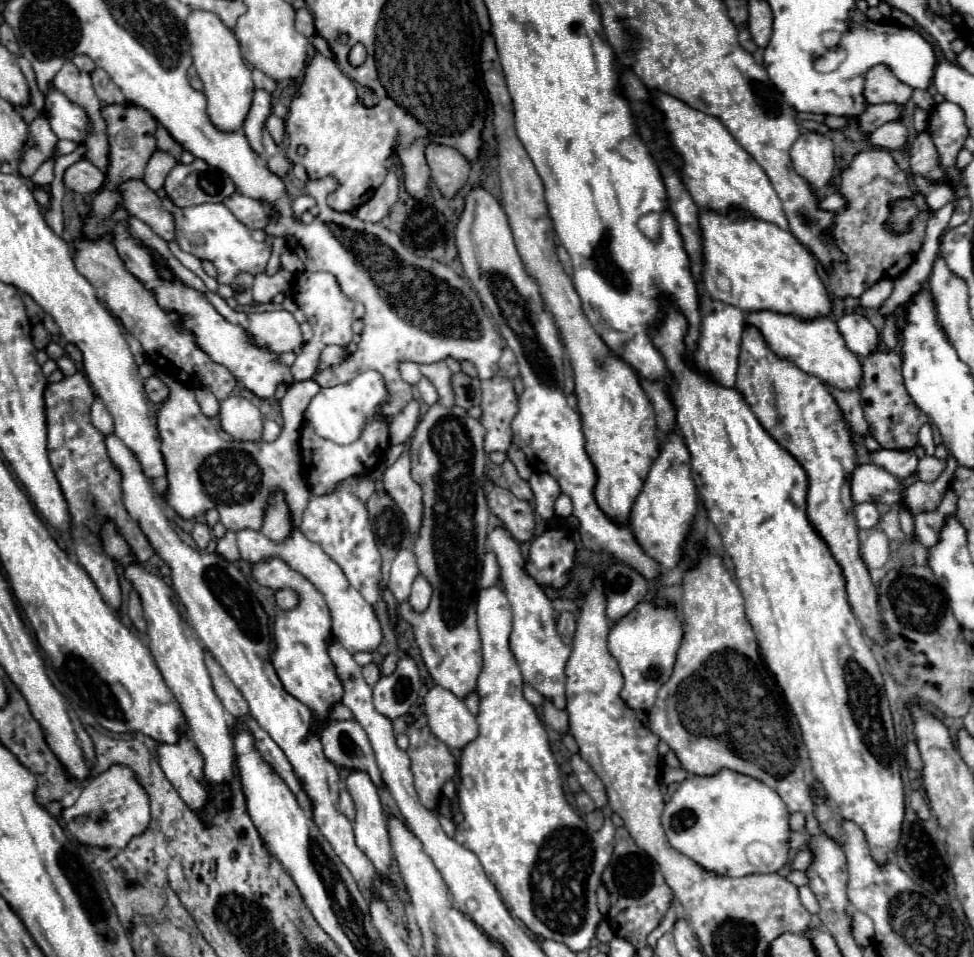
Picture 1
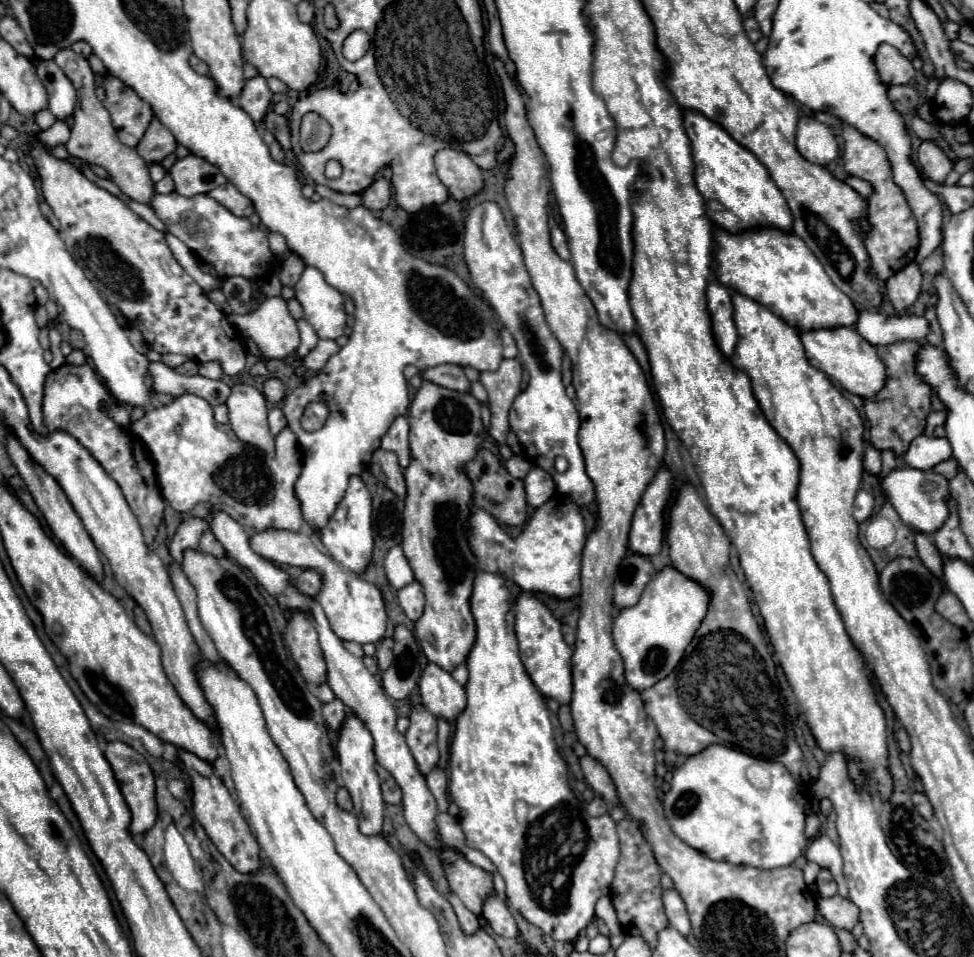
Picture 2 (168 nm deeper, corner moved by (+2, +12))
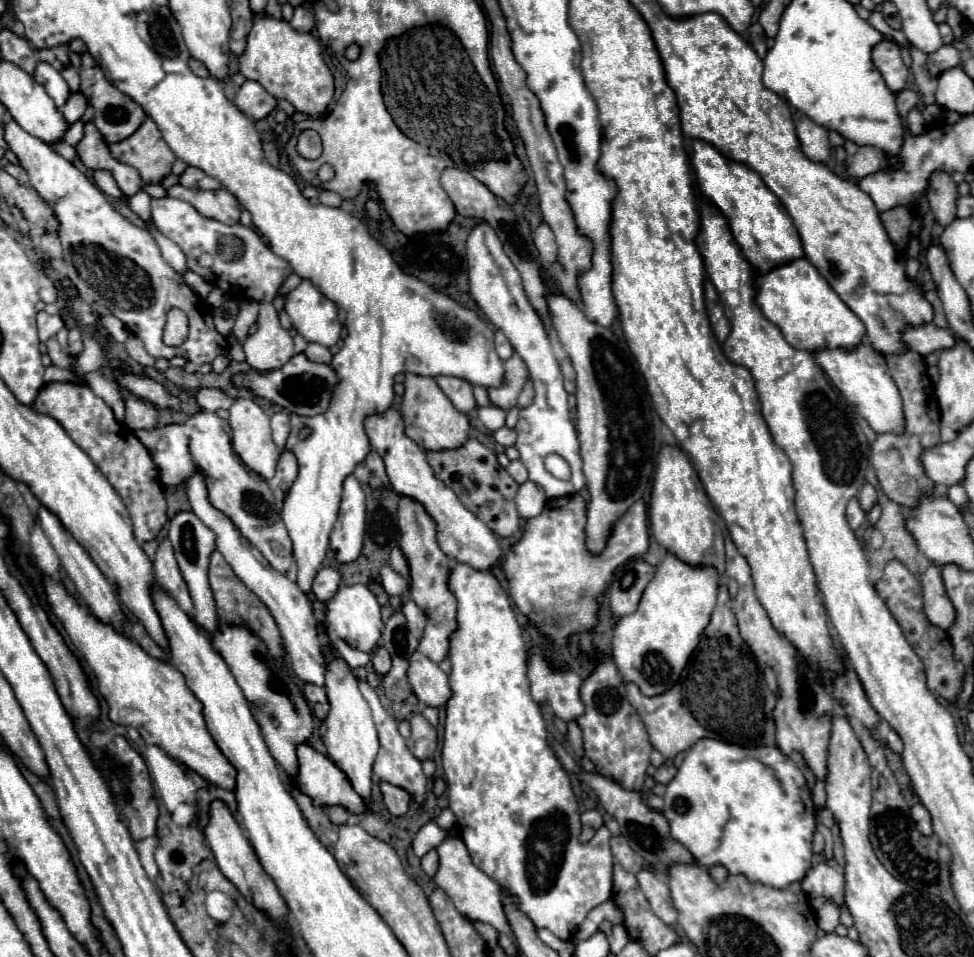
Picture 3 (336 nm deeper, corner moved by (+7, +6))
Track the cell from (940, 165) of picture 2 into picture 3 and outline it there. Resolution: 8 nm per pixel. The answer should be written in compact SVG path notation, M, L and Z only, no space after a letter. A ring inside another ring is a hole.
M936 170L928 180L926 198L930 202L930 210L934 212L940 226L948 226L956 218L956 182L950 174Z

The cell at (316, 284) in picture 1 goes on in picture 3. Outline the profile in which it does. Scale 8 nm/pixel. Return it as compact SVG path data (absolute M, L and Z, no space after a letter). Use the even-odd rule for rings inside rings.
M302 280L286 298L286 312L306 342L334 346L342 326L336 320L336 306L312 282Z

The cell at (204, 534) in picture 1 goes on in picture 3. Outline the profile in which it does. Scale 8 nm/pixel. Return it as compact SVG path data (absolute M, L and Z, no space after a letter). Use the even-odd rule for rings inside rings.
M214 550L212 556L210 556L208 578L210 578L210 586L212 586L212 592L214 592L214 600L216 600L216 608L218 608L220 620L246 624L250 630L254 630L254 632L266 642L270 654L278 660L278 658L282 656L282 638L280 638L278 626L276 626L270 610L262 604L262 600L260 600L252 590L248 590L248 588L240 582L240 578L236 578L234 570L230 568L230 564L224 560L224 556L222 556L218 550Z

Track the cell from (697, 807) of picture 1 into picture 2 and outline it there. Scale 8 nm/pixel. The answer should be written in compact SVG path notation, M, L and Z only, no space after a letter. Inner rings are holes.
M711 744L701 752L689 756L683 766L673 770L671 788L665 794L665 818L671 830L687 842L691 848L697 848L711 860L725 860L731 864L749 864L759 870L773 870L781 866L793 864L807 848L805 838L805 798L799 782L795 780L795 796L793 796L793 776L791 772L777 762L757 760L741 750ZM749 768L763 768L765 780L753 780L749 776Z

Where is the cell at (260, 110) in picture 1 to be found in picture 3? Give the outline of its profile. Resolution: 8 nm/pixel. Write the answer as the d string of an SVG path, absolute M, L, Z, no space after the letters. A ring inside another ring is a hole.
M246 80L236 98L234 98L234 104L252 120L260 120L260 118L266 118L274 108L276 108L276 98L272 94L268 94L258 82L252 82L252 80Z

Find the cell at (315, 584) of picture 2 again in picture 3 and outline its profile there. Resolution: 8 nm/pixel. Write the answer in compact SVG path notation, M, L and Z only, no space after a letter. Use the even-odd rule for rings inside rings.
M320 568L314 582L312 582L312 592L318 602L328 602L334 592L338 590L340 584L340 572L334 568Z

